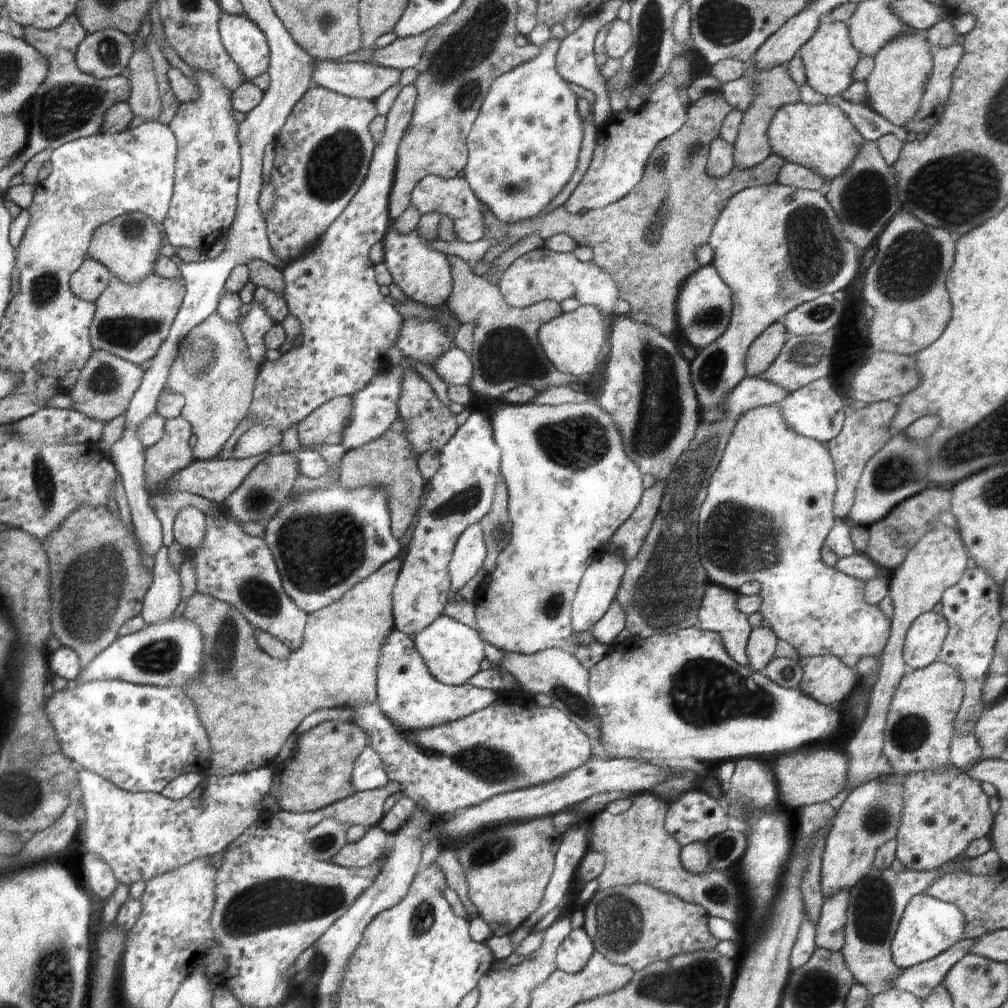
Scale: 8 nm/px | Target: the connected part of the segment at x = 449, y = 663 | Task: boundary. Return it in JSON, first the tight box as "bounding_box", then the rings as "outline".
{"bounding_box":[415,615,485,685],"outline":[[[441,615],[435,623],[431,623],[417,634],[415,644],[431,676],[444,685],[470,683],[480,672],[480,663],[485,659],[484,644],[478,632],[445,615]]]}

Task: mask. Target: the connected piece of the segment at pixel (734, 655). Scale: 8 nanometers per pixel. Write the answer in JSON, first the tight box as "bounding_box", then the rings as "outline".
{"bounding_box":[699,584,753,667],"outline":[[[709,584],[699,612],[700,629],[718,633],[732,660],[740,667],[750,667],[747,647],[753,631],[746,613],[738,610],[738,596],[738,592]]]}

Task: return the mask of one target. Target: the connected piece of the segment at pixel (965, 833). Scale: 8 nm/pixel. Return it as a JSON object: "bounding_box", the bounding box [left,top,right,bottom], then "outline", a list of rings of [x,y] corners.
{"bounding_box":[895,767,995,871],"outline":[[[957,767],[944,771],[912,772],[905,776],[903,813],[896,835],[895,858],[900,860],[908,871],[936,871],[962,855],[974,839],[989,837],[995,816],[991,812],[989,797],[984,793],[981,783]]]}

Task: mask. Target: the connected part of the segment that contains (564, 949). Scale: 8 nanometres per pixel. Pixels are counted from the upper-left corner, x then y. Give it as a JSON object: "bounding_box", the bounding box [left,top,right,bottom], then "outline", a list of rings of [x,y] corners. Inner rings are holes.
{"bounding_box":[555,928,595,974],"outline":[[[584,928],[573,929],[557,949],[555,968],[569,974],[580,973],[594,952],[595,946]]]}

